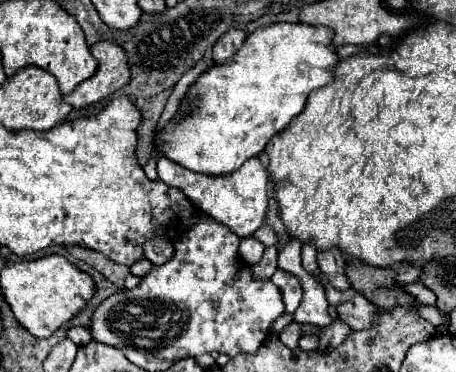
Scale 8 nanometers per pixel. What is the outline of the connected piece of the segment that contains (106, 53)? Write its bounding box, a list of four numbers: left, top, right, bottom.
[64,40,130,108]

